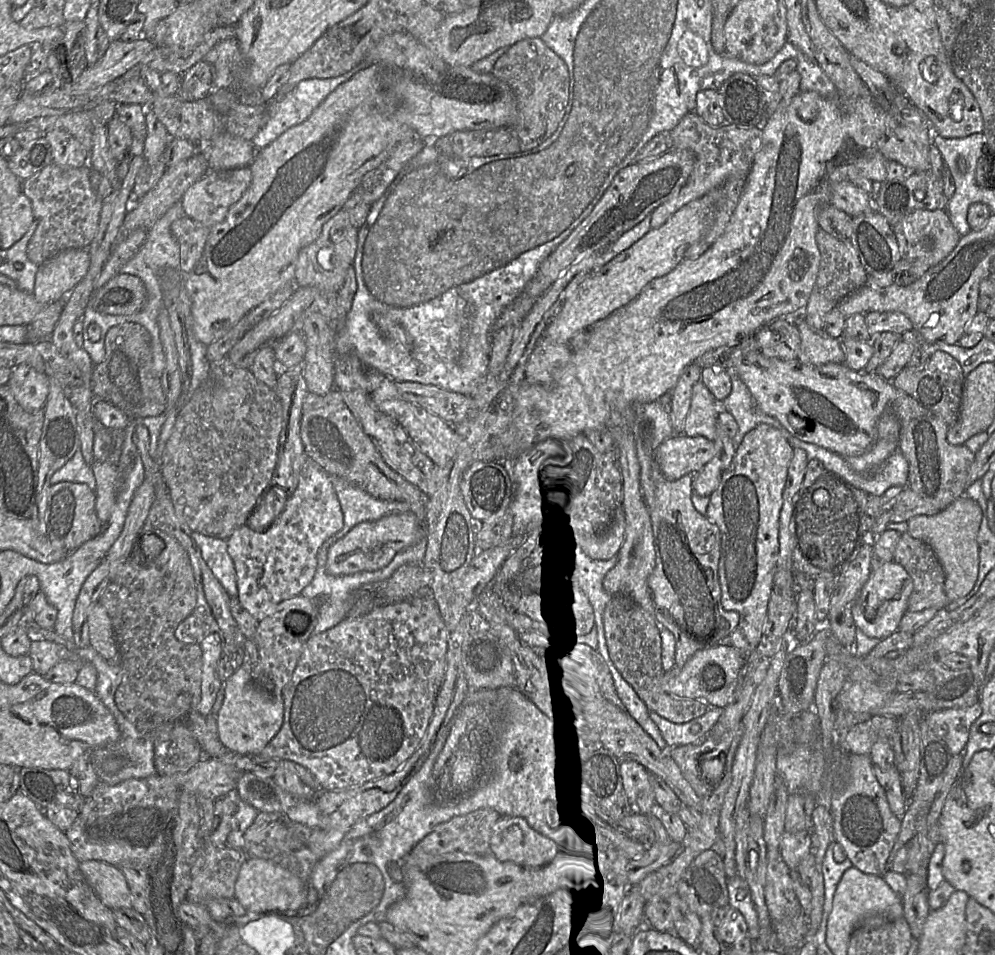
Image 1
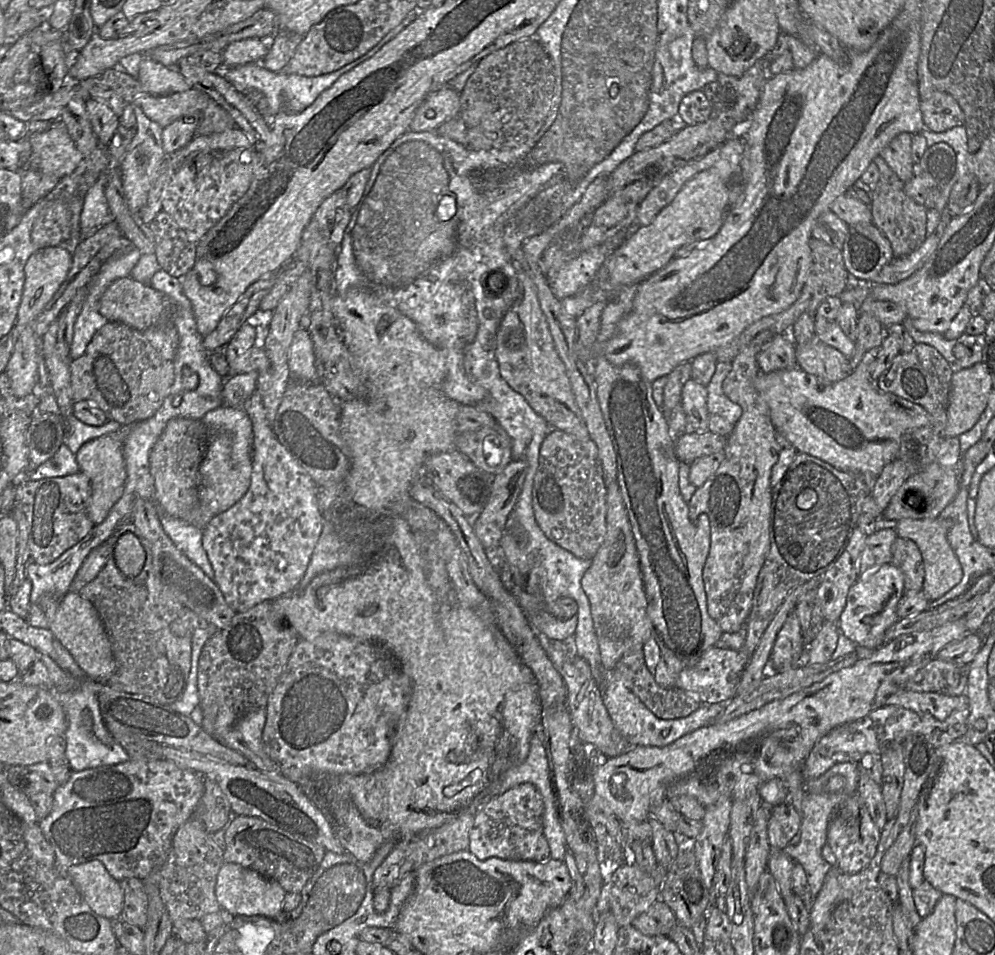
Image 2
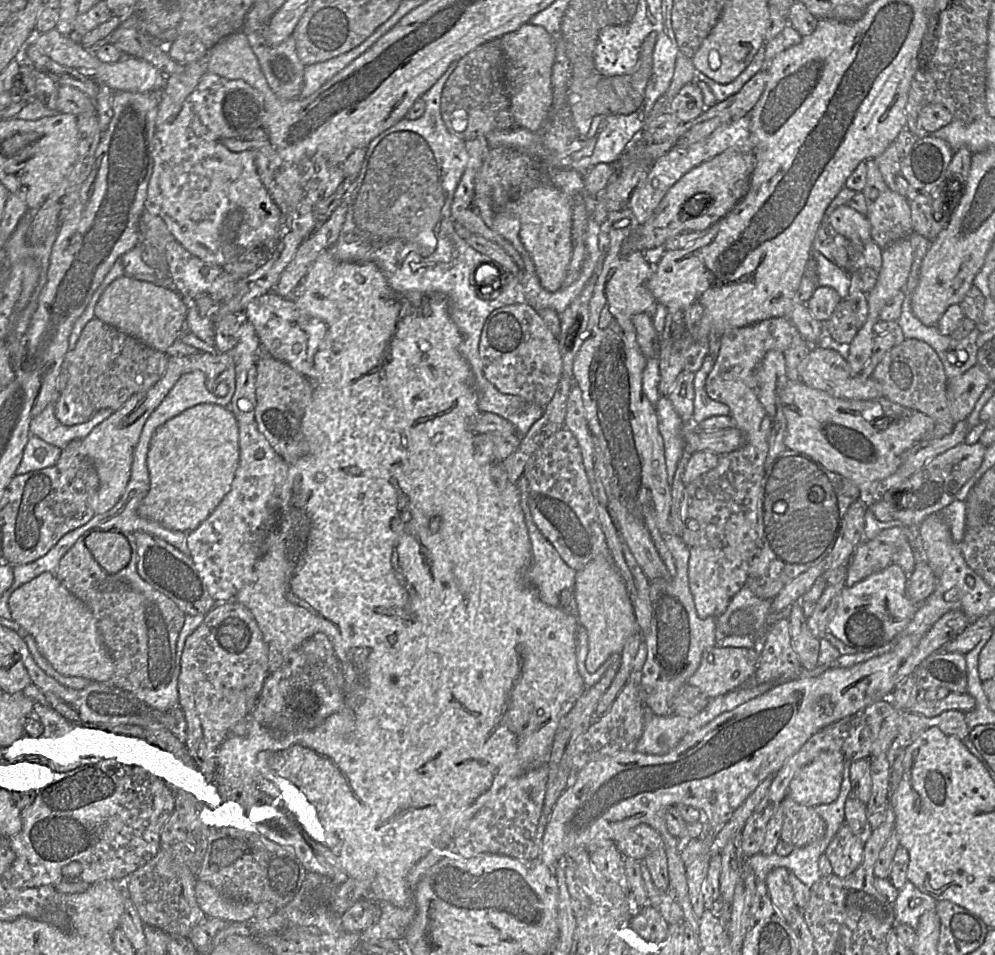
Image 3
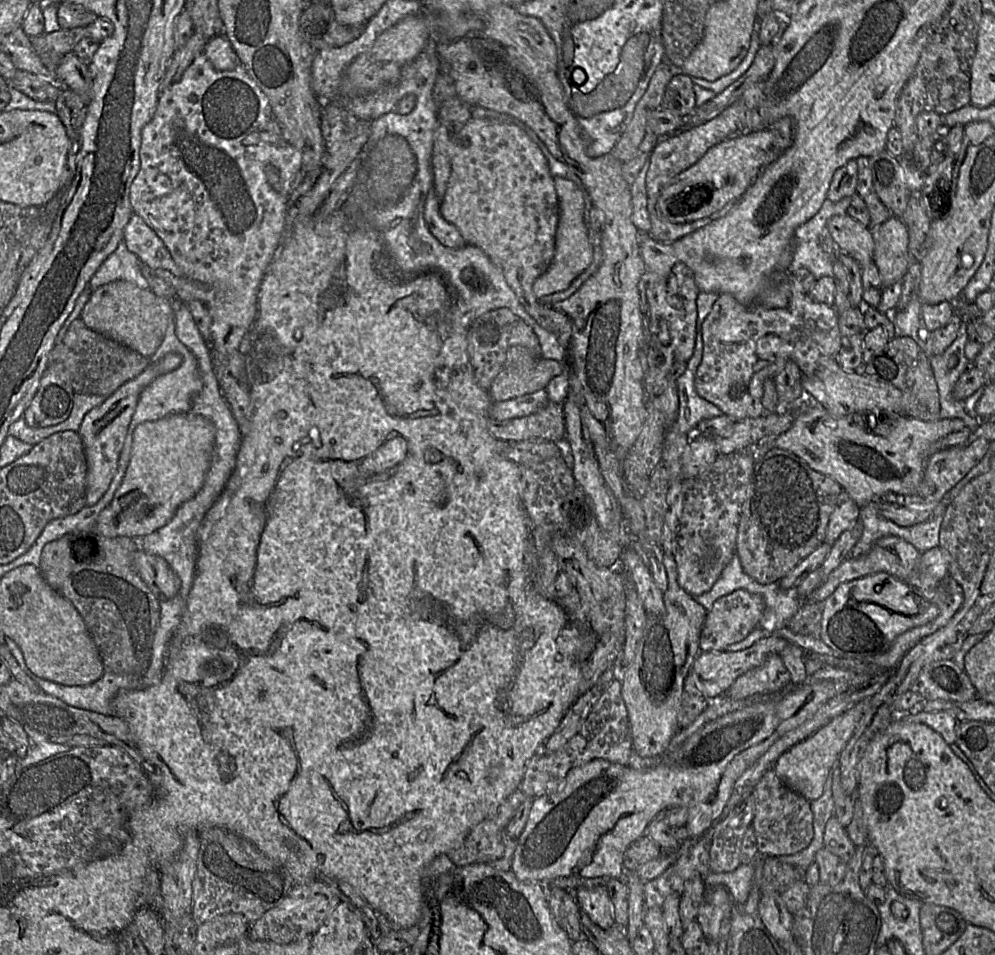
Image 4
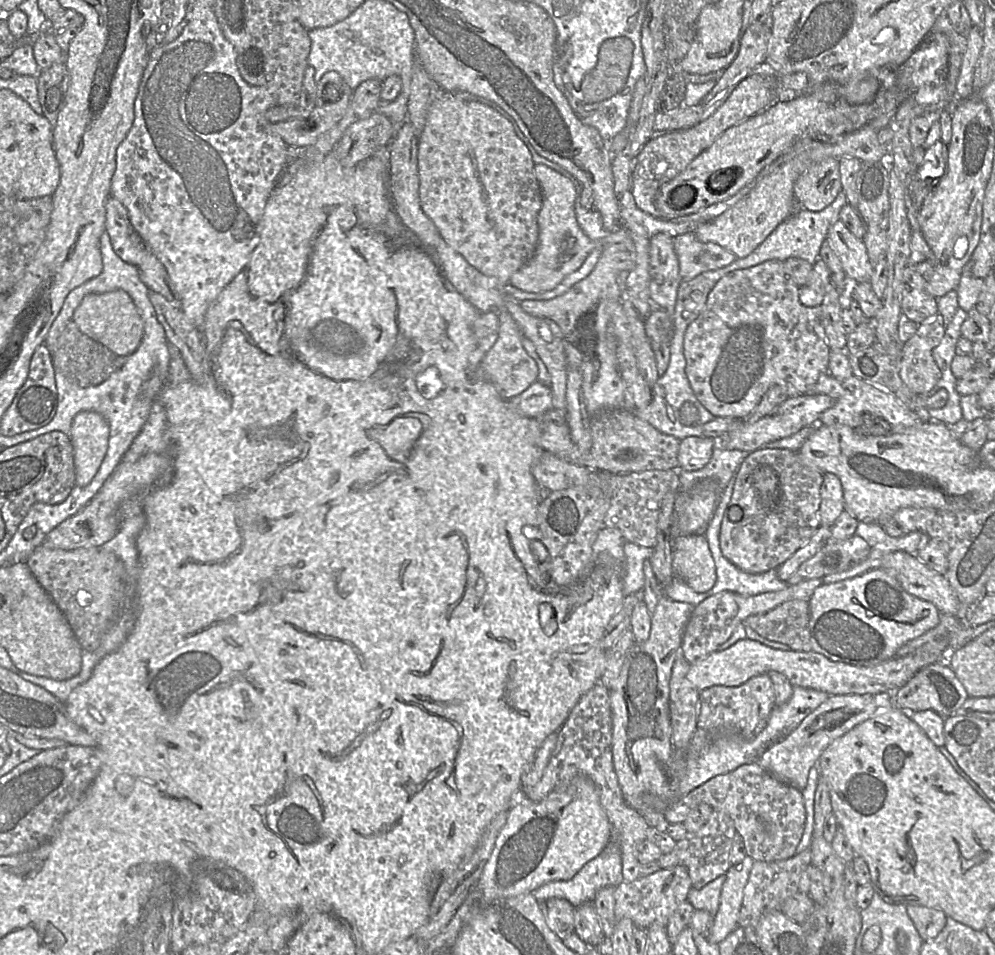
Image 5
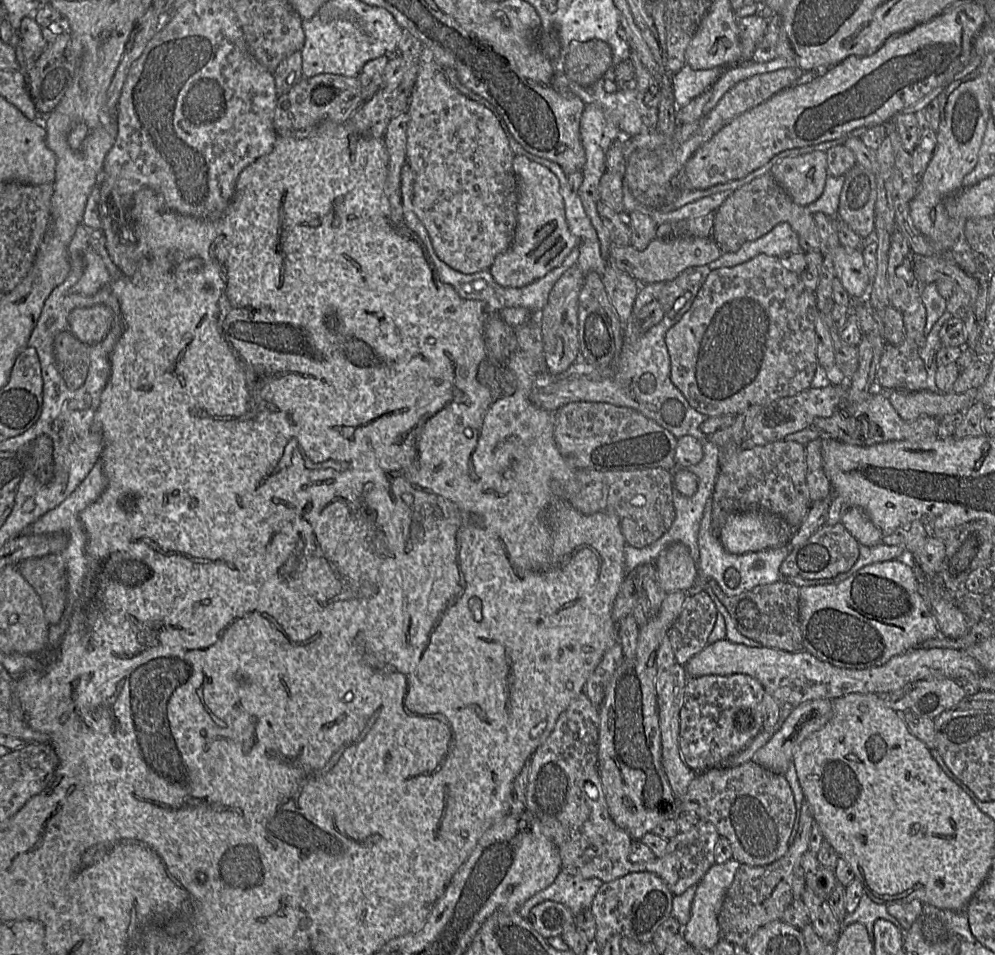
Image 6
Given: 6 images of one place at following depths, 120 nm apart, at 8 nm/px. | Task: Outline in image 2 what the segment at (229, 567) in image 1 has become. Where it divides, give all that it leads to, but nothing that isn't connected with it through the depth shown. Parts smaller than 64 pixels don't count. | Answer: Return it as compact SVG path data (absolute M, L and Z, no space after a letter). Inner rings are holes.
M161 511L161 524L177 548L213 579L213 568L202 545L202 529L163 511Z

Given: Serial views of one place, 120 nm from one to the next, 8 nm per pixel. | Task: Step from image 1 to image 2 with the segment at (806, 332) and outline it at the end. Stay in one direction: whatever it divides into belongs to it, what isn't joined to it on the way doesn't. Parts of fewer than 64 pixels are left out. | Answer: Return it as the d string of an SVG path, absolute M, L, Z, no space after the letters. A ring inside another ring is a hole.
M817 338L796 345L796 366L826 382L838 382L851 373L851 360Z

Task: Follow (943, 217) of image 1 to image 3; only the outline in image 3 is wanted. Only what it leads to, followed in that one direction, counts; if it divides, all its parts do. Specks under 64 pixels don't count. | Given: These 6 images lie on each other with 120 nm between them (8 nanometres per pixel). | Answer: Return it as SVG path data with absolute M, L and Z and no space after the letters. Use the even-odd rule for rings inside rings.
M874 159L866 162L867 181L862 191L867 202L867 218L871 223L871 239L882 249L890 244L909 237L913 233L910 200L892 191L885 183Z

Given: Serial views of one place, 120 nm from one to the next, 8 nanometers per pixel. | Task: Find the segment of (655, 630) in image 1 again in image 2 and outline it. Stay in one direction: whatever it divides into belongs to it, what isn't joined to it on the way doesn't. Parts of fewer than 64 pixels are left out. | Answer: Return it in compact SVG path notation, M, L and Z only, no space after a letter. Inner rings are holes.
M641 648L632 649L621 657L614 667L621 676L622 682L630 689L641 702L658 718L674 720L684 718L696 711L701 701L683 690L665 689L657 684L653 673L647 668L644 653Z

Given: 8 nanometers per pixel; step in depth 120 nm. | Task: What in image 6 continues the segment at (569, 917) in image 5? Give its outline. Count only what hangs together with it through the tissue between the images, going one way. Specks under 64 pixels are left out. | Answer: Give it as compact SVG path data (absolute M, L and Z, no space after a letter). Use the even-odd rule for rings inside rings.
M550 900L532 907L527 919L533 928L546 939L560 936L566 926L575 922L575 916L568 907Z

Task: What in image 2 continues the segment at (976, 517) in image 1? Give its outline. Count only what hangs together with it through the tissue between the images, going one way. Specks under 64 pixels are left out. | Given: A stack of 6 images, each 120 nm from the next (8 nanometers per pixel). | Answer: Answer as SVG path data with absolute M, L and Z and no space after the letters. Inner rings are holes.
M937 517L922 520L903 519L898 521L895 529L899 537L916 543L921 552L925 569L923 588L929 601L942 597L960 583L963 577L962 566L947 539L951 526L952 521Z

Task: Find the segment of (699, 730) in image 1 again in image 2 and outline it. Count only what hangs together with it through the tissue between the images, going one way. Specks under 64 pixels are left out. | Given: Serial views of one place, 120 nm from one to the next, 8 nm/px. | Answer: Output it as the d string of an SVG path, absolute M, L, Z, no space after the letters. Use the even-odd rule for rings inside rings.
M615 668L605 670L605 685L602 689L603 701L617 730L631 746L666 747L713 721L730 705L729 701L720 703L701 703L700 707L687 717L665 720L656 717L621 680Z

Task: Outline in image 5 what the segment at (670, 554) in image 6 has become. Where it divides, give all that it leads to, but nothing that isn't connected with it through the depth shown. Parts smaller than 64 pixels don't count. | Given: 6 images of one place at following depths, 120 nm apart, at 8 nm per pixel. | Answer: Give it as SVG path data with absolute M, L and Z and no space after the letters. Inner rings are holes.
M705 535L677 537L673 541L674 576L697 592L707 592L717 580L715 562Z

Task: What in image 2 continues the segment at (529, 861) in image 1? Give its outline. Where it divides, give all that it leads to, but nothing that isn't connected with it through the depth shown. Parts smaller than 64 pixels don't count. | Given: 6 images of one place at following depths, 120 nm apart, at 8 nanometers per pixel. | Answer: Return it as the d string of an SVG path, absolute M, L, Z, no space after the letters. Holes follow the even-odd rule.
M531 783L519 784L491 797L474 813L468 850L480 860L490 857L535 862L548 860L550 848L543 833L543 811L542 795Z

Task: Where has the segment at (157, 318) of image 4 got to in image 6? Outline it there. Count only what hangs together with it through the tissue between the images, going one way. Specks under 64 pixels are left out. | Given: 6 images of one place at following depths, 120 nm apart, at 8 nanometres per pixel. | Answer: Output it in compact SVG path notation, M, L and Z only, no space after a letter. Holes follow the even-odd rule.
M106 305L75 308L68 316L70 332L81 342L94 345L103 341L114 325L114 313Z

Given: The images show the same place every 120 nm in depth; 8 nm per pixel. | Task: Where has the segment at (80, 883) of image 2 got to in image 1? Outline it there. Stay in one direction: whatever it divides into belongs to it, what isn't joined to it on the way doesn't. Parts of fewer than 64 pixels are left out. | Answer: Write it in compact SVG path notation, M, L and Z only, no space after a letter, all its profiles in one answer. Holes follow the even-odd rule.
M88 860L80 863L80 870L104 905L113 911L132 907L132 895L119 868L103 861Z

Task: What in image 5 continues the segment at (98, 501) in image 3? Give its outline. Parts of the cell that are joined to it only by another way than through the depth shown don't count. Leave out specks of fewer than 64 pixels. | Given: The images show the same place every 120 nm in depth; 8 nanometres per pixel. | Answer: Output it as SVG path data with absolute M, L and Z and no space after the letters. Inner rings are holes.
M83 411L75 416L70 439L77 486L87 486L96 476L106 457L109 438L110 426L101 414Z

